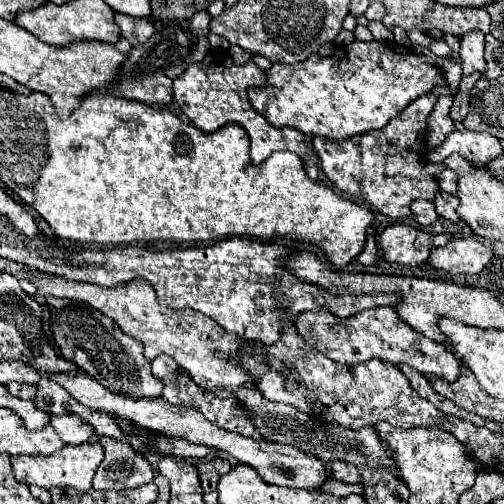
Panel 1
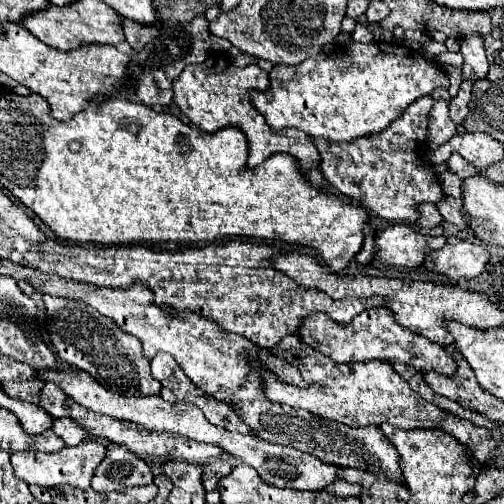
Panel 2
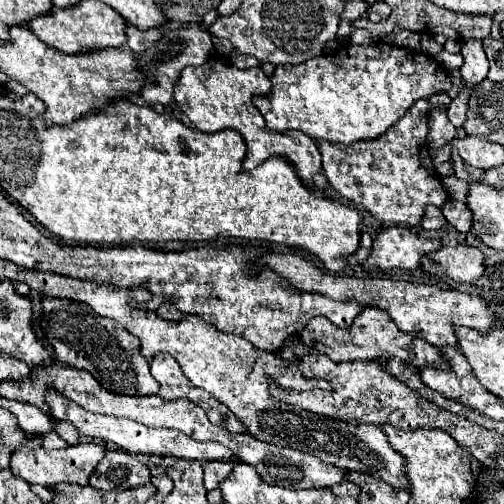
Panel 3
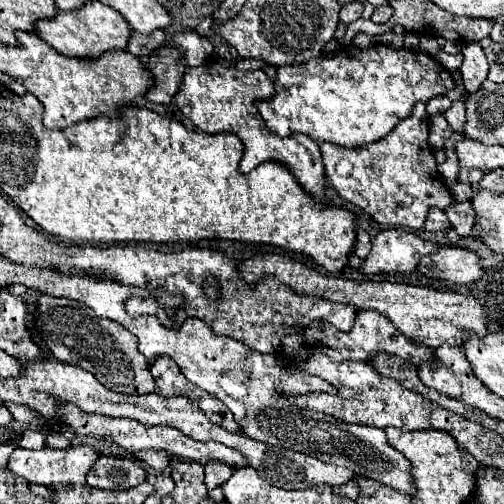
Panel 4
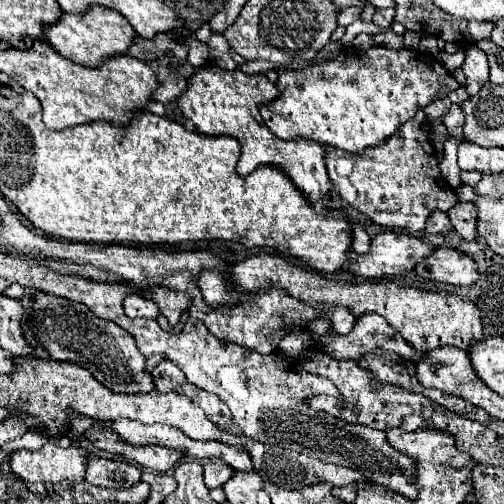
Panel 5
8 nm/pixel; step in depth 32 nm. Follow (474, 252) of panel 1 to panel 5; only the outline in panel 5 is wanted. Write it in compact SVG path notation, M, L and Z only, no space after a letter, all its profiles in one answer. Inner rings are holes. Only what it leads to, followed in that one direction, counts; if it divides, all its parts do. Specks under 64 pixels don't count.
M436 248L428 258L416 264L414 272L420 278L454 284L454 286L470 286L478 280L476 262L452 248Z

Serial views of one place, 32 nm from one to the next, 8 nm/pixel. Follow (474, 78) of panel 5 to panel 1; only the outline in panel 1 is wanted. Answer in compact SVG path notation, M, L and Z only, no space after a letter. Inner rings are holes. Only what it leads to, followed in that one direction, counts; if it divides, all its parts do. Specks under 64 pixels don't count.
M470 32L468 36L462 36L460 42L462 42L460 56L462 56L464 76L470 76L474 72L484 74L484 70L486 70L486 60L484 60L484 34L482 32Z

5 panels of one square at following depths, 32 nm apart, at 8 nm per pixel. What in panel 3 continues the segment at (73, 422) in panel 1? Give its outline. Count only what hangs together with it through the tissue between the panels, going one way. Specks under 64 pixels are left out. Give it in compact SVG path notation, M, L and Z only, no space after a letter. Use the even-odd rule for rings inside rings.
M56 422L54 430L56 430L68 444L78 444L80 434L76 434L76 428L72 428L72 424L68 424L68 422Z

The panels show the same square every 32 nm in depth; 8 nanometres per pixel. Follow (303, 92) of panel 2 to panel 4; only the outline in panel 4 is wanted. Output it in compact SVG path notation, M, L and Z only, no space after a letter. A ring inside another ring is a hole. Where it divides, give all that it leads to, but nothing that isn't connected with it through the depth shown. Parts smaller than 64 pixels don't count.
M374 44L368 50L348 46L332 58L312 58L300 66L280 66L276 70L274 80L276 94L270 100L258 102L258 110L266 126L282 138L288 138L298 132L316 142L330 142L354 150L382 140L396 128L400 120L412 114L412 108L418 102L428 102L434 96L446 96L454 86L456 82L452 74L428 54L406 48L396 50L386 44Z

